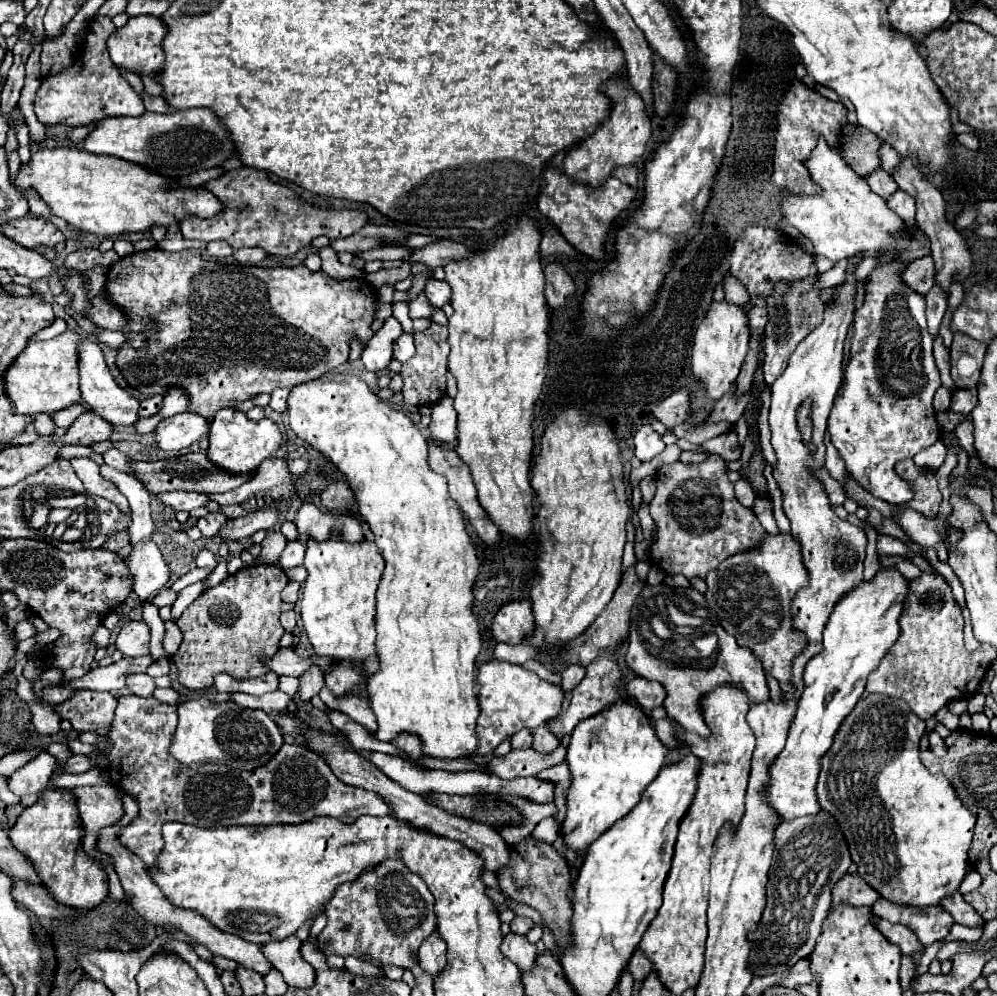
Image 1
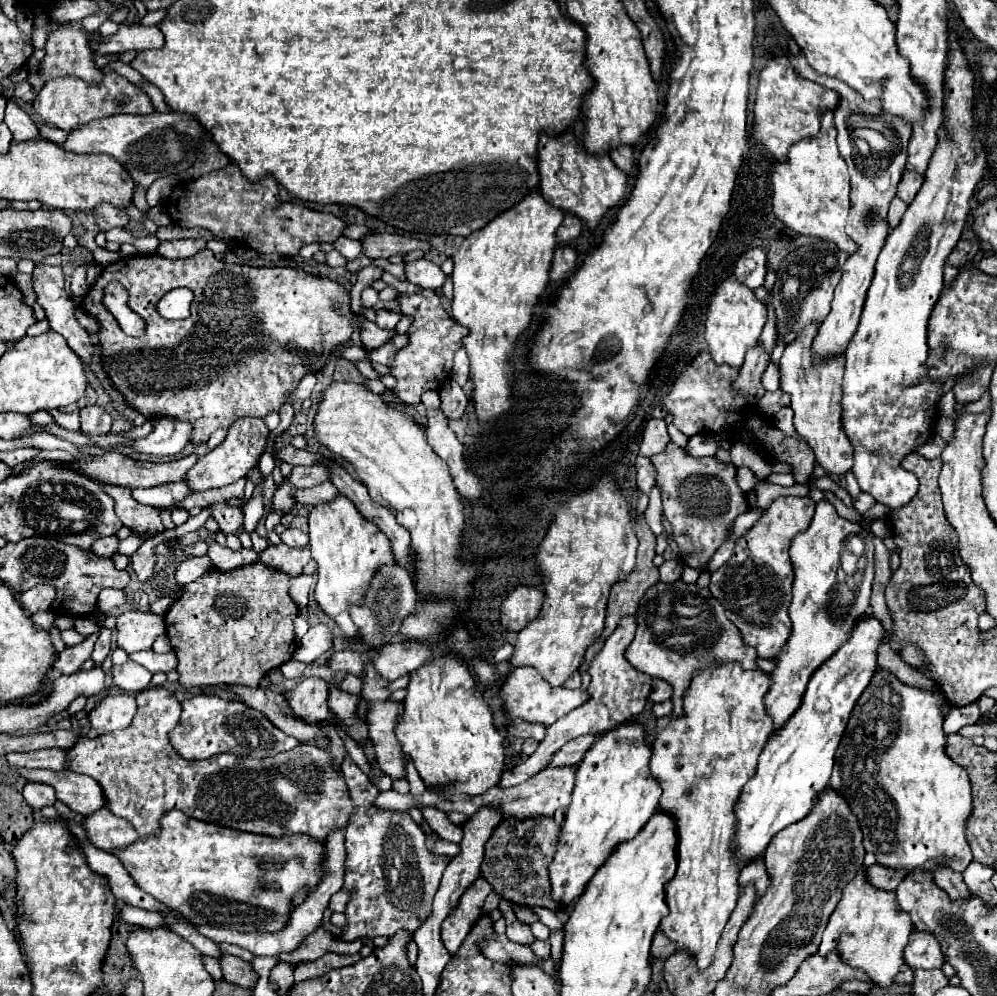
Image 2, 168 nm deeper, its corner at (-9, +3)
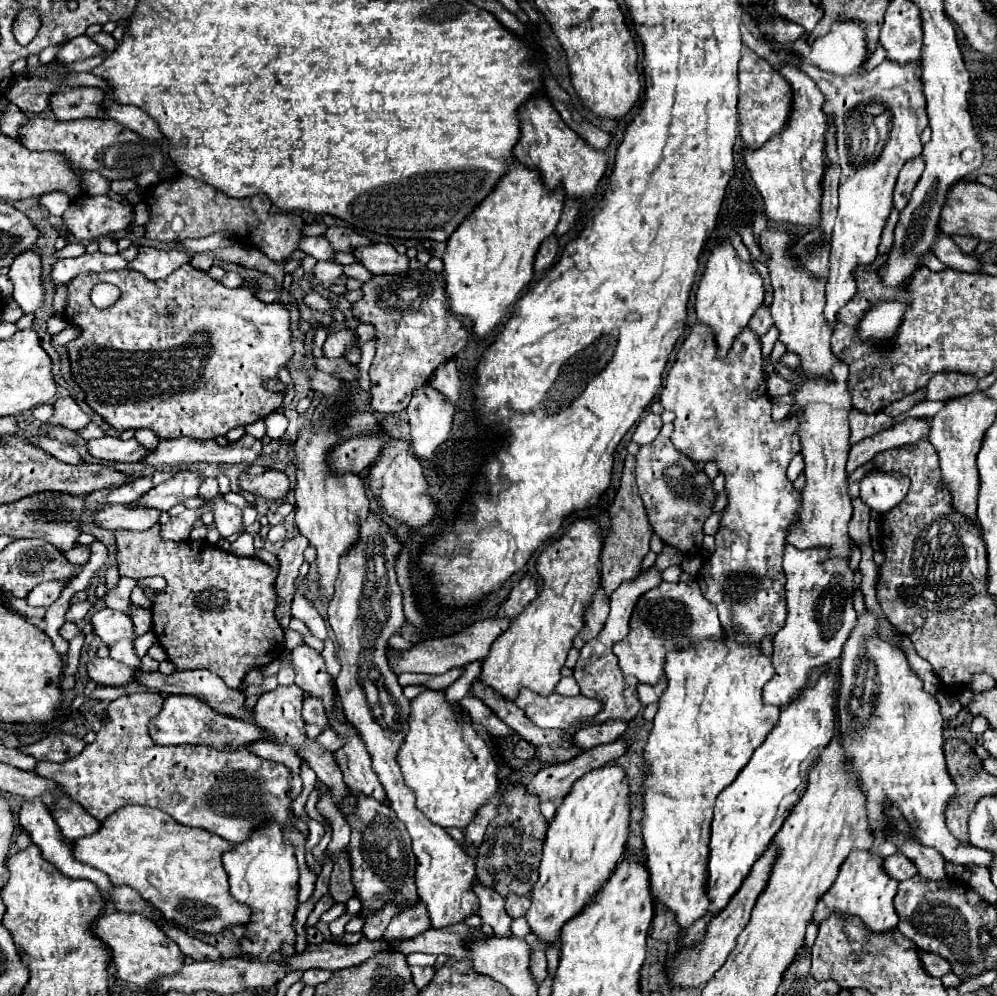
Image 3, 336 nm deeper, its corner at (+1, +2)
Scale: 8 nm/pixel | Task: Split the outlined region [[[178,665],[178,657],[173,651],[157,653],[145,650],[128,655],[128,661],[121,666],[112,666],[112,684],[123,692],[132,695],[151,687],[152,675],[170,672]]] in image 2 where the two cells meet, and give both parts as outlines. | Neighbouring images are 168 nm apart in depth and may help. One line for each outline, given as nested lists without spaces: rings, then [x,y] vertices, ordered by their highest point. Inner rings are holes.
[[[145,650],[130,653],[128,659],[140,664],[152,674],[170,672],[171,670],[175,670],[178,665],[178,657],[176,657],[176,653],[173,651],[157,653],[154,650]]]
[[[129,660],[121,666],[111,668],[112,684],[123,692],[132,695],[147,690],[151,687],[152,673],[138,663]]]

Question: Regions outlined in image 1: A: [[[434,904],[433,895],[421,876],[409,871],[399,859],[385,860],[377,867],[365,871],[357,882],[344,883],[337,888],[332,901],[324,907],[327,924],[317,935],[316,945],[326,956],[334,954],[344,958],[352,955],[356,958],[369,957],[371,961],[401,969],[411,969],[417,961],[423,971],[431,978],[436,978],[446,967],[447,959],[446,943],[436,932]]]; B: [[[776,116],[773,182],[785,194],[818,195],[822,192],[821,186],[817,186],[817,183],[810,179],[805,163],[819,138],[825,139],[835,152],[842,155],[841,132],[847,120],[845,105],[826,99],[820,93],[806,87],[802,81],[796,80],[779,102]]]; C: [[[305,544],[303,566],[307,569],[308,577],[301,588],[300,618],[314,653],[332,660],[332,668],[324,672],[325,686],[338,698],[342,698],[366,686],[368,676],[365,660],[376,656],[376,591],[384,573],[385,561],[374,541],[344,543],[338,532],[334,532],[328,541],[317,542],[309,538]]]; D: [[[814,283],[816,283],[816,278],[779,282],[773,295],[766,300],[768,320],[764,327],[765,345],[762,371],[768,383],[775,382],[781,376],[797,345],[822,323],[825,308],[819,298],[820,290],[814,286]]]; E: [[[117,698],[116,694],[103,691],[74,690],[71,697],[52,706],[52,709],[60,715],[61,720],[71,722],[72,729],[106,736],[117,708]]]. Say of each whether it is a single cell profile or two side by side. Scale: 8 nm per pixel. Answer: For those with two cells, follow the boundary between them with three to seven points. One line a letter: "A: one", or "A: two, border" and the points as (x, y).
A: two, border (435, 932), (428, 936), (418, 947), (416, 952), (417, 960)
B: one
C: one
D: one
E: one

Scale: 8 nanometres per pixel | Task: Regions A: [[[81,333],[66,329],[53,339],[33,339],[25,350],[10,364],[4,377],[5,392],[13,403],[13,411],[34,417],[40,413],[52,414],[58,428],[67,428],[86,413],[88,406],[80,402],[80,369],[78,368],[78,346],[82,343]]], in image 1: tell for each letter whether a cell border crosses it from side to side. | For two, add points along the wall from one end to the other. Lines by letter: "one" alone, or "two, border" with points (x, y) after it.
A: two, border (79, 402), (65, 408), (51, 413)

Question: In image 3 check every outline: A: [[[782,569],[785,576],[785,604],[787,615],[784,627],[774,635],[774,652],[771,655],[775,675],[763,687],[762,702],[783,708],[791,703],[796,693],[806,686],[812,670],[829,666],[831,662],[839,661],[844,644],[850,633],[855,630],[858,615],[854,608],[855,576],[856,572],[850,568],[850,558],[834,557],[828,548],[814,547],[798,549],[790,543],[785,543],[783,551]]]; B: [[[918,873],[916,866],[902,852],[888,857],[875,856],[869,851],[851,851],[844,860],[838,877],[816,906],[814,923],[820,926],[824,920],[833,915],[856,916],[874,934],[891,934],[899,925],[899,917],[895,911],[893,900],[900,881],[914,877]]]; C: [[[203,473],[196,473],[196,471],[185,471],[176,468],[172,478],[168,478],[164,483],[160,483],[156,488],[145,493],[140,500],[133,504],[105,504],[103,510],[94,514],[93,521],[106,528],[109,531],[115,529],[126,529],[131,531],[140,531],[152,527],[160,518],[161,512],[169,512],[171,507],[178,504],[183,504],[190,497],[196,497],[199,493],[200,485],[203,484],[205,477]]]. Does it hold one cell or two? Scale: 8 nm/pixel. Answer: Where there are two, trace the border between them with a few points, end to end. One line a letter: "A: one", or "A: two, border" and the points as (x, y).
A: one
B: two, border (883, 858), (881, 862), (882, 868), (898, 882)
C: two, border (134, 503), (152, 506), (161, 511)

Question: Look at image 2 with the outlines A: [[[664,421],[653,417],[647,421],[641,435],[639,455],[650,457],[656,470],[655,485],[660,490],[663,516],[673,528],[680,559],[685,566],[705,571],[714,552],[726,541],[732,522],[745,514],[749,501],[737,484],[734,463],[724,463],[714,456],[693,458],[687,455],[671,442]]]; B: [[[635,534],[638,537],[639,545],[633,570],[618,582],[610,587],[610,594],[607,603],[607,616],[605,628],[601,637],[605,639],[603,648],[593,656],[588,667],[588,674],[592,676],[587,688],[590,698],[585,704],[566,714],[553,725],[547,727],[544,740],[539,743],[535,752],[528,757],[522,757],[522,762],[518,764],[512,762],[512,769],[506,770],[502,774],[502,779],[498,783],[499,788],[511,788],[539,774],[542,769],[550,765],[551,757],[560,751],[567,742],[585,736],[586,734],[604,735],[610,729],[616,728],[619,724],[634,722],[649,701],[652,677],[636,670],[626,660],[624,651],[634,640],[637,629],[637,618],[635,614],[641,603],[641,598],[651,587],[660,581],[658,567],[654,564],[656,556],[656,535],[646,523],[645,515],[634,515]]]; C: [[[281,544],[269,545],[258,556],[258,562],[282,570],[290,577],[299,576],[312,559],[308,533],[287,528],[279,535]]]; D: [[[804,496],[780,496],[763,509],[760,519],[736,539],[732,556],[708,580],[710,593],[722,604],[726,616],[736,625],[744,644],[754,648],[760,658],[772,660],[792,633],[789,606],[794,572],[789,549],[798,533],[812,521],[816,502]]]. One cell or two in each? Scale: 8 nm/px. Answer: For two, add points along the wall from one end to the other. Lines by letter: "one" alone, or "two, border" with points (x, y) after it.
A: two, border (670, 442), (661, 451), (650, 457)
B: two, border (634, 616), (626, 615), (617, 624), (616, 629), (605, 639)
C: two, border (281, 543), (299, 548), (308, 546)
D: one

